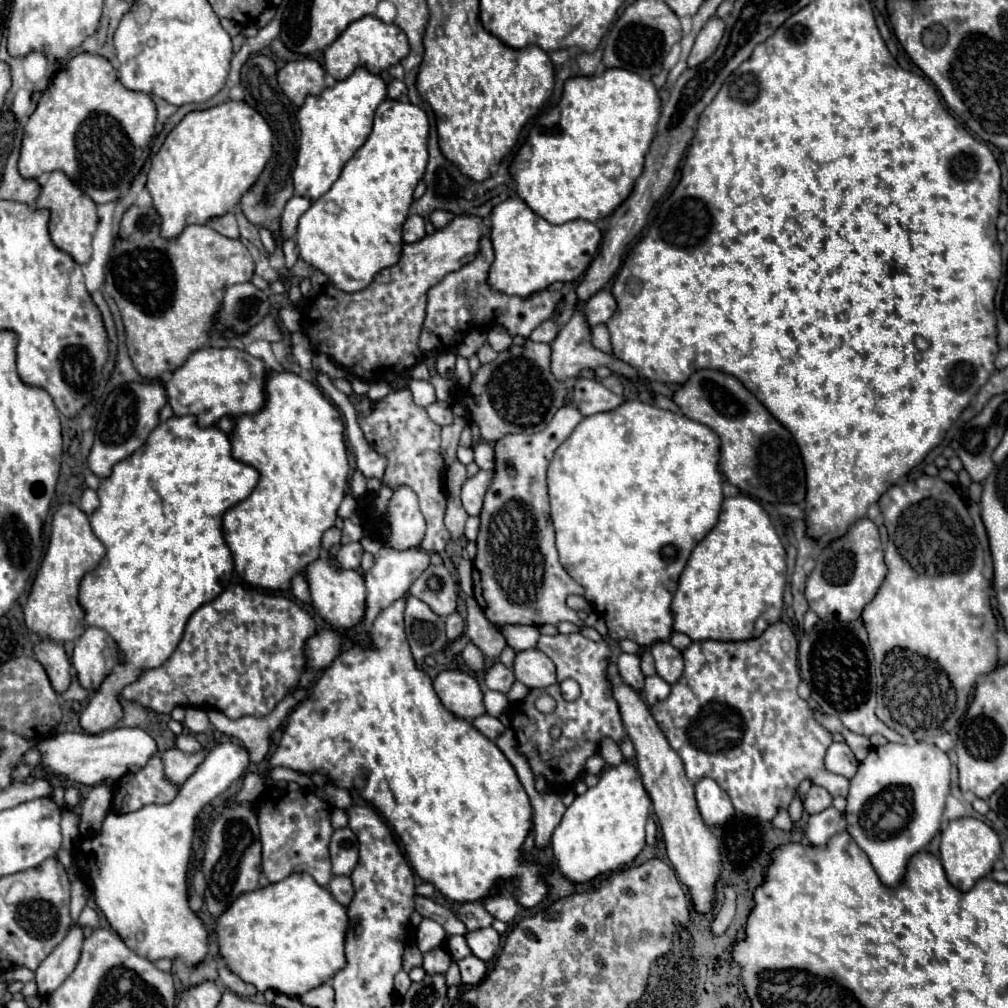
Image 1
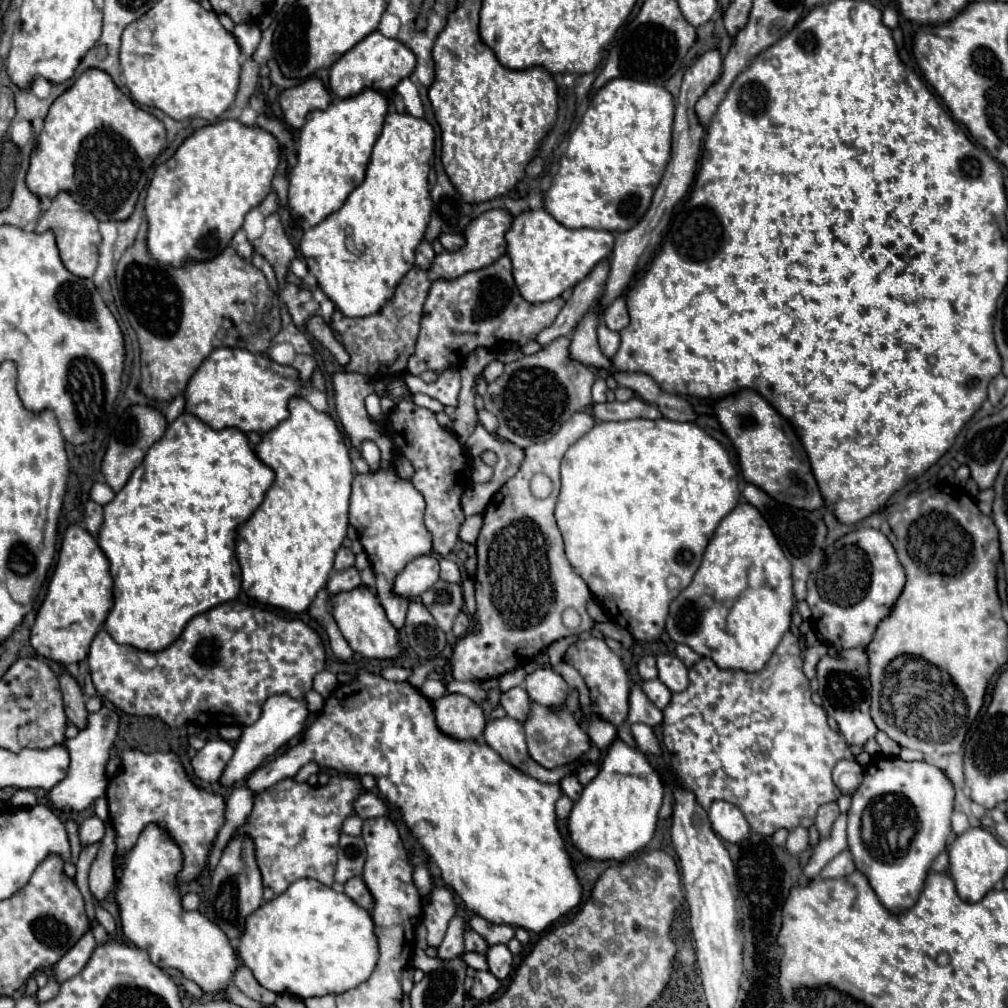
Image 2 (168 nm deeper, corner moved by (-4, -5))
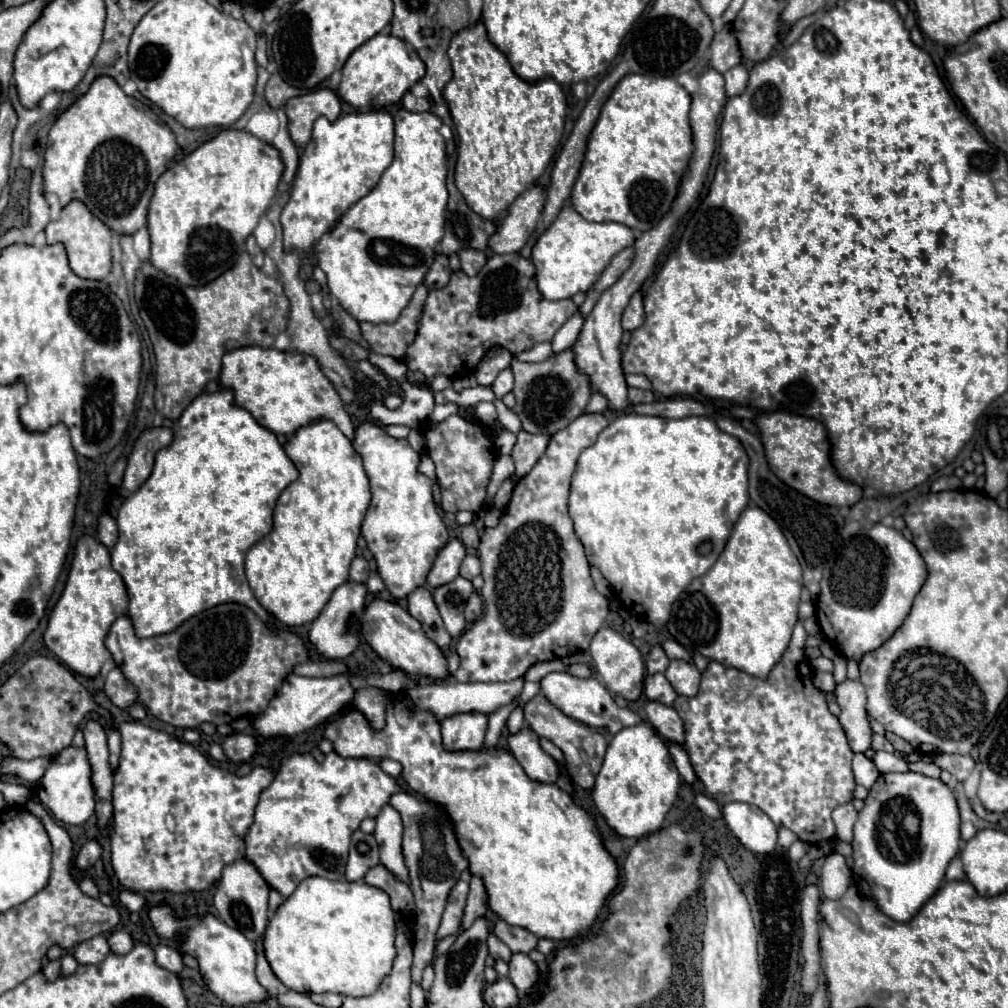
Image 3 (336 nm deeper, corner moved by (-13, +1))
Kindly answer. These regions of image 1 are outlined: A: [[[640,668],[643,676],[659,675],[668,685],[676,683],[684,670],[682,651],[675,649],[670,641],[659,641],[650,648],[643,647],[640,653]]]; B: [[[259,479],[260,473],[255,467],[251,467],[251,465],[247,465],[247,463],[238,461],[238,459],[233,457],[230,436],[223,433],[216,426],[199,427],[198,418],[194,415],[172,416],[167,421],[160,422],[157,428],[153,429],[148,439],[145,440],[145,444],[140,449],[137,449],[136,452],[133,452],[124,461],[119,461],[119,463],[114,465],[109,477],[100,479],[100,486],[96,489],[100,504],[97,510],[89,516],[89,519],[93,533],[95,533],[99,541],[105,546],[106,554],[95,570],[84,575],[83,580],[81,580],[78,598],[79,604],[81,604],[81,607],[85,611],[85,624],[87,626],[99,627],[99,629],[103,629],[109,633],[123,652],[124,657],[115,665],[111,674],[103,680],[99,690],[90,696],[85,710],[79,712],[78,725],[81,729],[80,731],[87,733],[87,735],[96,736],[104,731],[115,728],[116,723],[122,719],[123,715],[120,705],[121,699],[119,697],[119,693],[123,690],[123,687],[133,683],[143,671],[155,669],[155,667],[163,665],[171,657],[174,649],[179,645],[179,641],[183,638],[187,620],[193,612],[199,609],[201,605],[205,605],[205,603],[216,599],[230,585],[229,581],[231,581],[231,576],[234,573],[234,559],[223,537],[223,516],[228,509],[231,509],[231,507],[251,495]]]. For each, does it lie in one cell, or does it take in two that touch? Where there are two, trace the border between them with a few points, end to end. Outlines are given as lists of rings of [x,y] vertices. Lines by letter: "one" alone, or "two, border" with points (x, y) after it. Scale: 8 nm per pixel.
A: two, border (650, 648), (649, 652), (653, 657), (656, 673)
B: one

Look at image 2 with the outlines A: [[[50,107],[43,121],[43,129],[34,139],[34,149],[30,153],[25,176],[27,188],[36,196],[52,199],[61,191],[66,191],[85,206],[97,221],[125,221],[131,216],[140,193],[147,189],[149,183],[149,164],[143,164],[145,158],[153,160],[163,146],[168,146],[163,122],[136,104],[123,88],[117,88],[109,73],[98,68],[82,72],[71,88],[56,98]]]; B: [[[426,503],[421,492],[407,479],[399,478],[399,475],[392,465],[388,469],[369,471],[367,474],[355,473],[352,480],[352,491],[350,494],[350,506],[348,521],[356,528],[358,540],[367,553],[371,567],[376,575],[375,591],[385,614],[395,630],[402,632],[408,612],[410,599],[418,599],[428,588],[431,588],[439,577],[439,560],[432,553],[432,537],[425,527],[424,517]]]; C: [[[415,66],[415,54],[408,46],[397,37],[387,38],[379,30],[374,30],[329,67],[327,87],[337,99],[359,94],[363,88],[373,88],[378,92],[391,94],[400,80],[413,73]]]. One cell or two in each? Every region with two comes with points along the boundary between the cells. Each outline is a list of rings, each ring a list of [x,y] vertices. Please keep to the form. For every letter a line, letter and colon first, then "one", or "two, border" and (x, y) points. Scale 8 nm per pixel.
A: one
B: two, border (431, 553), (411, 559), (392, 579), (389, 590), (395, 595), (409, 599)
C: one

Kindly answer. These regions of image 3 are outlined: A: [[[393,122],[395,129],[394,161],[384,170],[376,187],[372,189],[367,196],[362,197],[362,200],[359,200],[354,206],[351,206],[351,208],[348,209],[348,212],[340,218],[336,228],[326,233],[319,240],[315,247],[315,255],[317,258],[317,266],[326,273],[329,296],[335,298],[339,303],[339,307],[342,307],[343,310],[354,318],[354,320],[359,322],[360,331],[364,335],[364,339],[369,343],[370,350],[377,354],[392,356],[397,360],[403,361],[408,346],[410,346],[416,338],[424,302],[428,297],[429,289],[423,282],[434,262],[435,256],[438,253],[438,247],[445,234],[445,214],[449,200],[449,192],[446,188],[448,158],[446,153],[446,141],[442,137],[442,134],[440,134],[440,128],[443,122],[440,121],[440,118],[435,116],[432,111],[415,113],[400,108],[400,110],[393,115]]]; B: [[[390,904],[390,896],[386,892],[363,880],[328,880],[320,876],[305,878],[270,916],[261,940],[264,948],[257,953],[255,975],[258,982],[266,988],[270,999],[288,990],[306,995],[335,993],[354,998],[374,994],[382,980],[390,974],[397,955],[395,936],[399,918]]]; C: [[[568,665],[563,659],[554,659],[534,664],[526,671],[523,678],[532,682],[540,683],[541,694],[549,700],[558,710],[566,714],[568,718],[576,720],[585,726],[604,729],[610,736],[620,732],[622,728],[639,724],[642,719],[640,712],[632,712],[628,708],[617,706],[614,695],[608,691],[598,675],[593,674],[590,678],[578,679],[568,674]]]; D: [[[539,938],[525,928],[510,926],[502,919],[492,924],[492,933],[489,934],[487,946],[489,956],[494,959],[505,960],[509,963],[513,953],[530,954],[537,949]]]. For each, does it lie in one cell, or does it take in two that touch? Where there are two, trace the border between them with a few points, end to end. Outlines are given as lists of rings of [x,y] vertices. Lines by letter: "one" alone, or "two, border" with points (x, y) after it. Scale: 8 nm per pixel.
A: two, border (423, 283), (415, 288), (409, 301), (391, 323), (359, 323)
B: two, border (262, 951), (273, 973), (289, 989)
C: two, border (566, 671), (552, 671), (539, 682)
D: two, border (492, 931), (502, 941), (513, 952)

